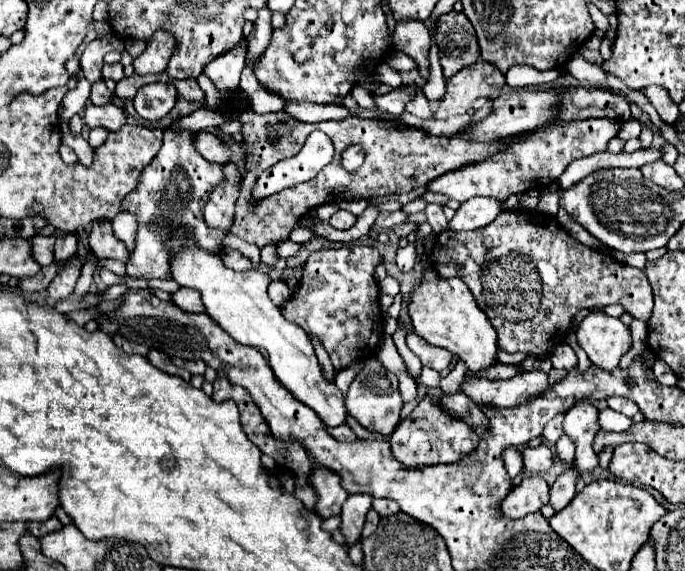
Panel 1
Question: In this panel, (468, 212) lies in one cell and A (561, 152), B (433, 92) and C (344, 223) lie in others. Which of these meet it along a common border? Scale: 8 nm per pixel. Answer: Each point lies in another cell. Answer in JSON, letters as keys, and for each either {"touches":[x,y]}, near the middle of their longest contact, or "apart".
{"A":{"touches":[482,195]},"B":"apart","C":"apart"}

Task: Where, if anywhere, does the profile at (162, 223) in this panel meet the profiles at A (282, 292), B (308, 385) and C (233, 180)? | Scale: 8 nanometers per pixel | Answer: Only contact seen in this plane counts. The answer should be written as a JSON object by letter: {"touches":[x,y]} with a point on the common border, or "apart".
{"A":"apart","B":{"touches":[195,241]},"C":{"touches":[204,206]}}

